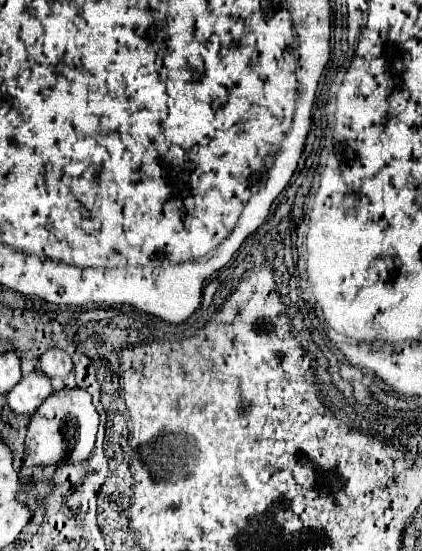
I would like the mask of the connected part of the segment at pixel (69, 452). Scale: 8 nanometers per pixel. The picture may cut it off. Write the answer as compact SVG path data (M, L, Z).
M65 387L61 391L53 391L31 415L31 421L27 425L25 465L47 467L51 463L63 463L63 461L79 463L81 459L87 459L95 445L97 425L99 425L99 415L95 411L95 405L91 403L91 395L85 389Z

